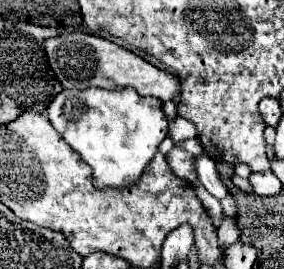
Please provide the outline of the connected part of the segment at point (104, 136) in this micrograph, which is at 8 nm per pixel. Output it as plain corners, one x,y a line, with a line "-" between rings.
63,90
47,108
49,122
67,144
93,168
97,188
121,188
135,184
157,146
167,138
167,118
159,98
143,98
135,90

